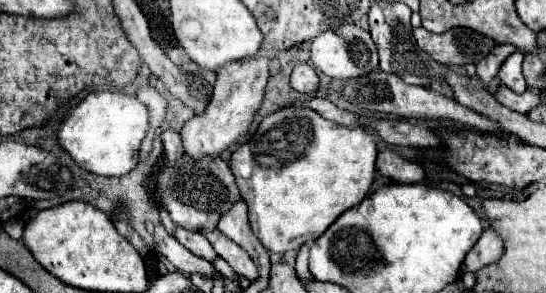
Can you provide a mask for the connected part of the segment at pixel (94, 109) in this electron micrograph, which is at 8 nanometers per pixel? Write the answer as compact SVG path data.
M100 90L88 94L76 108L70 110L60 124L62 148L88 172L100 176L124 176L132 172L140 160L140 146L150 128L148 106L136 96L122 90Z

